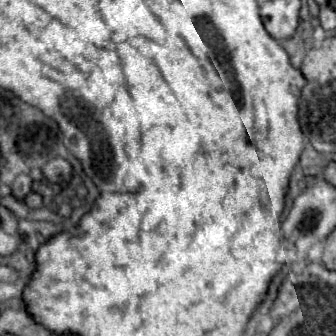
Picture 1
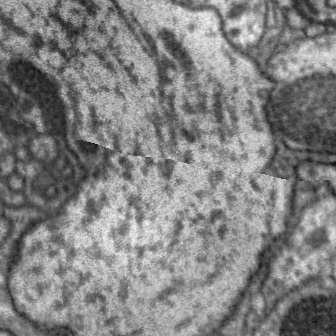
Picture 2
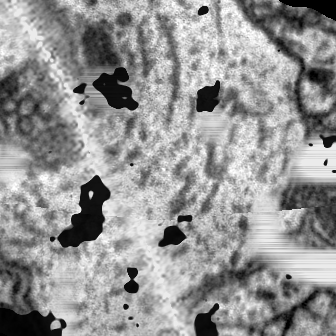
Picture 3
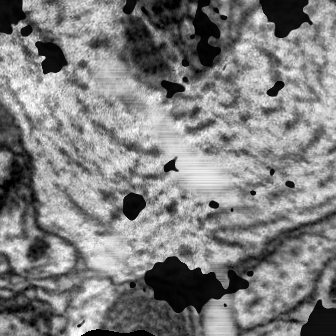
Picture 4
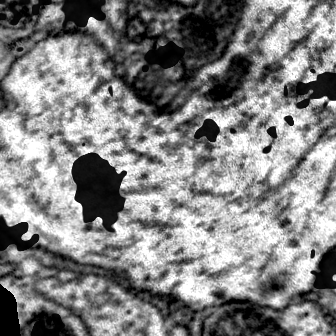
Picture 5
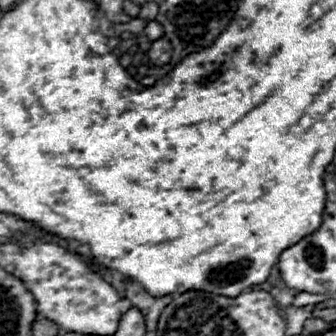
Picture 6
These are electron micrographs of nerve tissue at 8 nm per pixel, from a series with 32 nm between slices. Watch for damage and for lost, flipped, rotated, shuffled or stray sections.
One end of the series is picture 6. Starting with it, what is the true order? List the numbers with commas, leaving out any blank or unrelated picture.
6, 5, 4, 3, 2, 1

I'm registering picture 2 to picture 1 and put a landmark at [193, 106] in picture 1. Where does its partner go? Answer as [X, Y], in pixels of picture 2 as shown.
[142, 76]

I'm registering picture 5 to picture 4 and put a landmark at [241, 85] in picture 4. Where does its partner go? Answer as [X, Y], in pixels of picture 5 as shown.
[117, 124]

